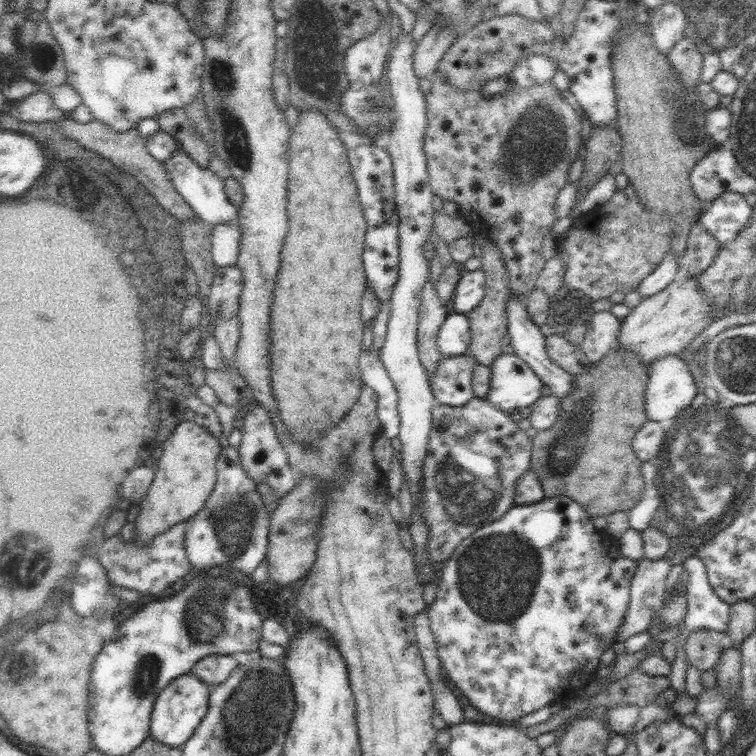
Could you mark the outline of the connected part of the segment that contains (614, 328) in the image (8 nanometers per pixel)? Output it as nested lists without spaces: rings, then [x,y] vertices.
[[[600,311],[593,314],[592,322],[586,331],[580,350],[591,363],[598,363],[608,351],[615,348],[622,320],[611,311]]]

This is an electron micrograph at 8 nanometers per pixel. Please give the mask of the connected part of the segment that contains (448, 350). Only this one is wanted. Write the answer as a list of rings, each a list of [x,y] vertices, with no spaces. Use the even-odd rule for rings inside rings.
[[[450,311],[437,336],[437,345],[443,356],[460,356],[469,352],[471,330],[465,313]]]

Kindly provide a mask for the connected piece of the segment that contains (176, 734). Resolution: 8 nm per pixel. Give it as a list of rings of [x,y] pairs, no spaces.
[[[191,671],[172,680],[155,700],[150,721],[150,737],[170,748],[181,748],[194,734],[208,712],[209,688]]]

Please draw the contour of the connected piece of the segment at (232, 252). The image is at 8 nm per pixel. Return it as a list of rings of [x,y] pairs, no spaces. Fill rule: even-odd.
[[[224,221],[212,227],[211,253],[215,265],[219,268],[236,264],[241,239],[239,222]]]

